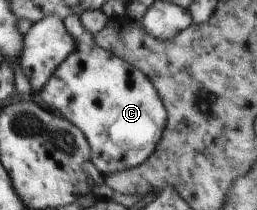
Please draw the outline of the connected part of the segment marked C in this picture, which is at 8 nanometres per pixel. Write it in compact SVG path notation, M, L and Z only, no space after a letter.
M65 17L75 51L57 67L40 97L49 110L79 127L91 145L93 165L105 176L137 168L155 153L167 127L165 105L149 81L125 58L117 57L95 43L93 33L83 27L81 17Z

